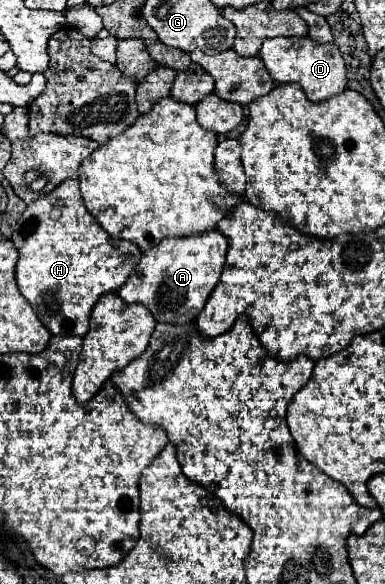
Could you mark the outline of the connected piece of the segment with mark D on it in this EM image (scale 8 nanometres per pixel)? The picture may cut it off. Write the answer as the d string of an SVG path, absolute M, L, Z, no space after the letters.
M274 37L266 39L260 49L260 57L268 67L274 83L300 83L306 97L314 103L332 95L340 95L346 89L344 59L334 43L312 43L306 37Z

